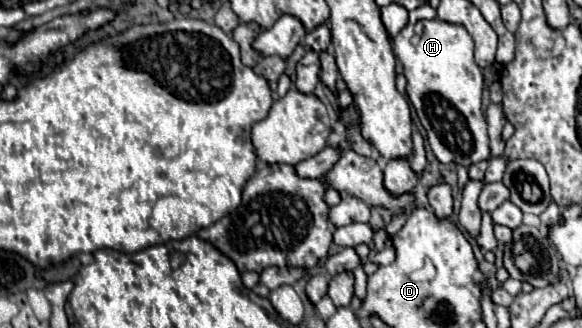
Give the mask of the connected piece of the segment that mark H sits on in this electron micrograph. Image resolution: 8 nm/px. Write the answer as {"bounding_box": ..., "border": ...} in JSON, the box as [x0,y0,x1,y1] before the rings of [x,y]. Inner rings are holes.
{"bounding_box":[394,20,490,166],"border":[[[418,20],[394,38],[394,54],[404,66],[406,94],[426,130],[430,148],[442,164],[472,166],[490,160],[488,122],[482,112],[484,80],[474,62],[474,40],[466,28],[442,20]]]}

